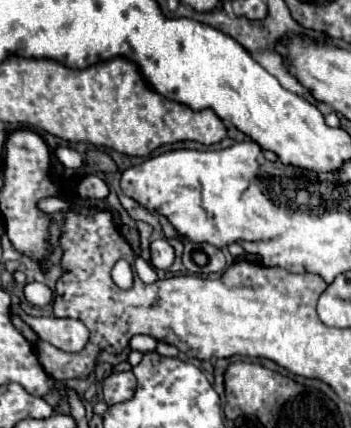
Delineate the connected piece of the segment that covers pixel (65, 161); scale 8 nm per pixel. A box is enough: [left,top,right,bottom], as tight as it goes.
[56,147,84,169]

